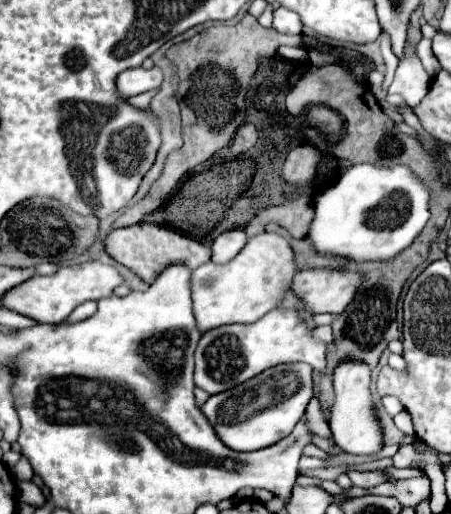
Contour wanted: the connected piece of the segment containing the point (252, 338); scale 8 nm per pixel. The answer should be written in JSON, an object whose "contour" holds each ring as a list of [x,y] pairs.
{"contour":[[[274,309],[250,325],[220,325],[206,331],[196,349],[194,383],[210,395],[232,389],[268,367],[304,361],[318,373],[326,371],[326,343],[312,337],[312,329],[294,309]]]}

